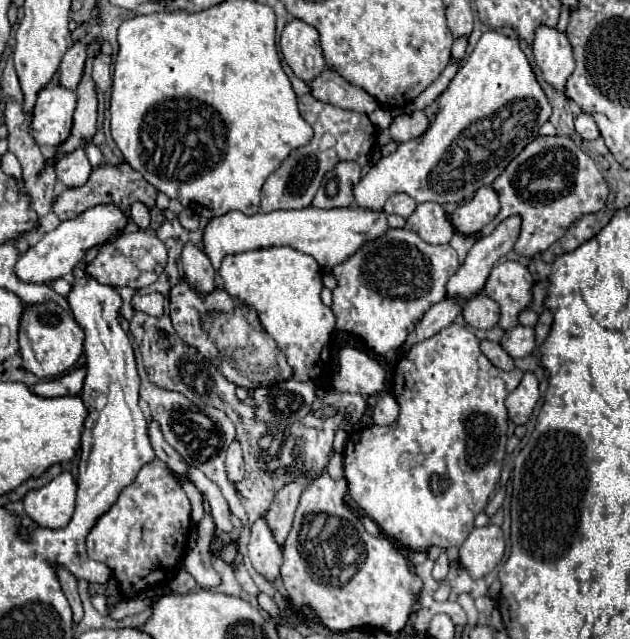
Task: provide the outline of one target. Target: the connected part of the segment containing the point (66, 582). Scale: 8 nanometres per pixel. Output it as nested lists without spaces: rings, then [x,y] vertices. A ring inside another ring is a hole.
[[[55,565],[55,571],[57,571],[57,579],[61,583],[61,589],[63,589],[63,593],[73,609],[73,623],[77,623],[83,617],[83,607],[81,607],[79,593],[77,593],[77,579],[61,565]]]

